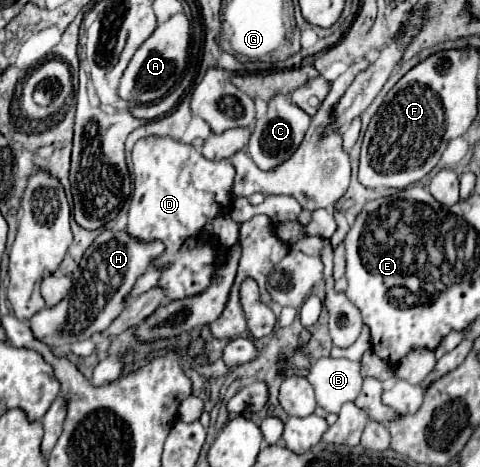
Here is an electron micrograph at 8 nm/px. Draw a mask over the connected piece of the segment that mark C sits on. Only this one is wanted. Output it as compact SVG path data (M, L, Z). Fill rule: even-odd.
M273 95L267 103L267 115L257 119L251 139L247 143L249 157L257 163L259 169L265 169L265 171L273 169L275 165L283 163L299 147L309 127L309 121L311 117L301 107L295 107L295 103L291 103L291 95Z

